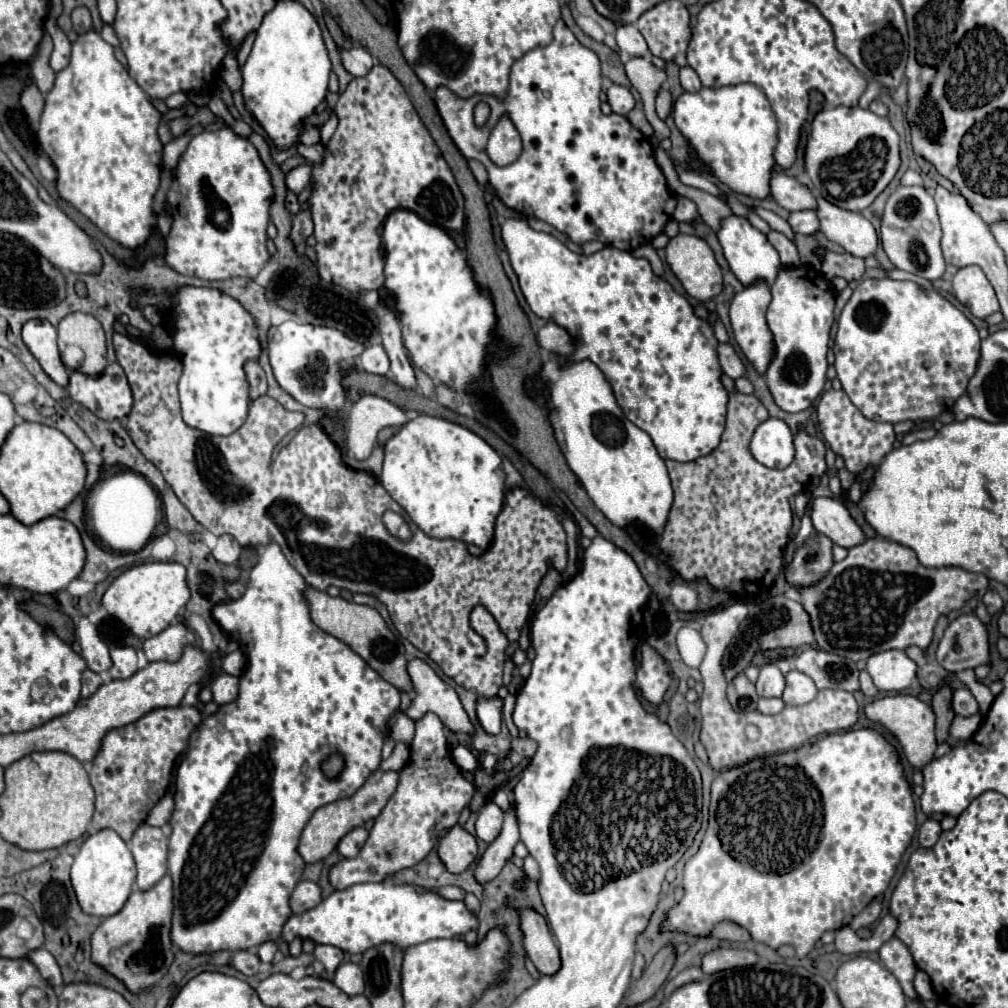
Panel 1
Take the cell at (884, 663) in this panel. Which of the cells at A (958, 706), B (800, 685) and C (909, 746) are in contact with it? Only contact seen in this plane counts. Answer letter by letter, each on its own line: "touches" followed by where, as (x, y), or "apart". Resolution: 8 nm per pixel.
A: apart
B: apart
C: touches (891, 693)

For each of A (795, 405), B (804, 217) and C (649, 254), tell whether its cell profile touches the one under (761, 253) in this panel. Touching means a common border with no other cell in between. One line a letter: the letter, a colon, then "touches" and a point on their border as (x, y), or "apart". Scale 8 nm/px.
A: touches (776, 277)
B: apart
C: apart

